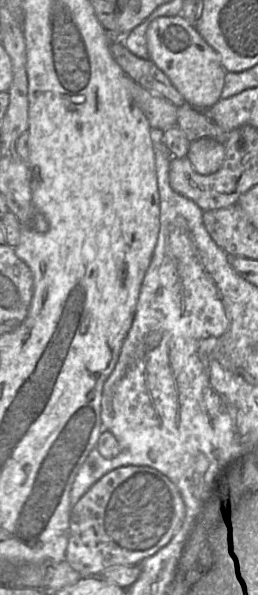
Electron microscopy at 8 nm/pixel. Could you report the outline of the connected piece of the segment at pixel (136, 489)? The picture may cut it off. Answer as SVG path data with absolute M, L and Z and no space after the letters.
M148 466L116 468L92 485L71 509L65 560L82 576L100 576L108 568L136 565L164 547L180 529L186 507L175 484Z

